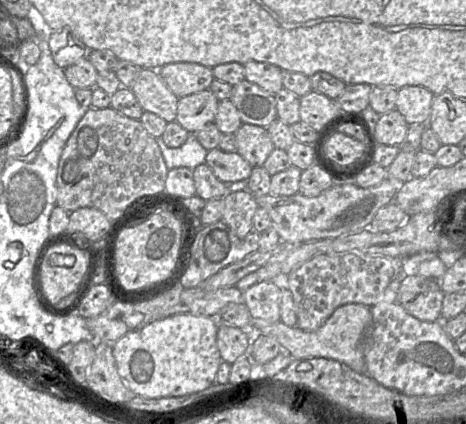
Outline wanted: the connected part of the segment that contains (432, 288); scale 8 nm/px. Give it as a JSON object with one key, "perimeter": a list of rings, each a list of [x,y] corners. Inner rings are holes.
{"perimeter":[[[420,275],[401,276],[398,300],[408,314],[420,321],[438,320],[444,295],[439,280]]]}

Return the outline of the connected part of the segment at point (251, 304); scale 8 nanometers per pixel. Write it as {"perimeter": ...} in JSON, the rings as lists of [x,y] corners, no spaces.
{"perimeter":[[[259,281],[243,293],[243,302],[252,318],[280,321],[281,289],[272,281]]]}

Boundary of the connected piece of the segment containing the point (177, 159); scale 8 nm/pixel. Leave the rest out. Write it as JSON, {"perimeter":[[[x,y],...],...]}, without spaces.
{"perimeter":[[[189,133],[186,141],[177,148],[168,147],[162,137],[155,139],[168,170],[178,167],[194,169],[196,166],[205,163],[208,150],[200,144],[195,133]]]}

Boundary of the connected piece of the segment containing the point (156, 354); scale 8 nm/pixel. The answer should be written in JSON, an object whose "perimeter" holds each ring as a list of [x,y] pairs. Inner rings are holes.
{"perimeter":[[[176,314],[128,331],[113,344],[116,368],[128,388],[147,398],[184,396],[214,383],[223,361],[217,347],[216,317]]]}

